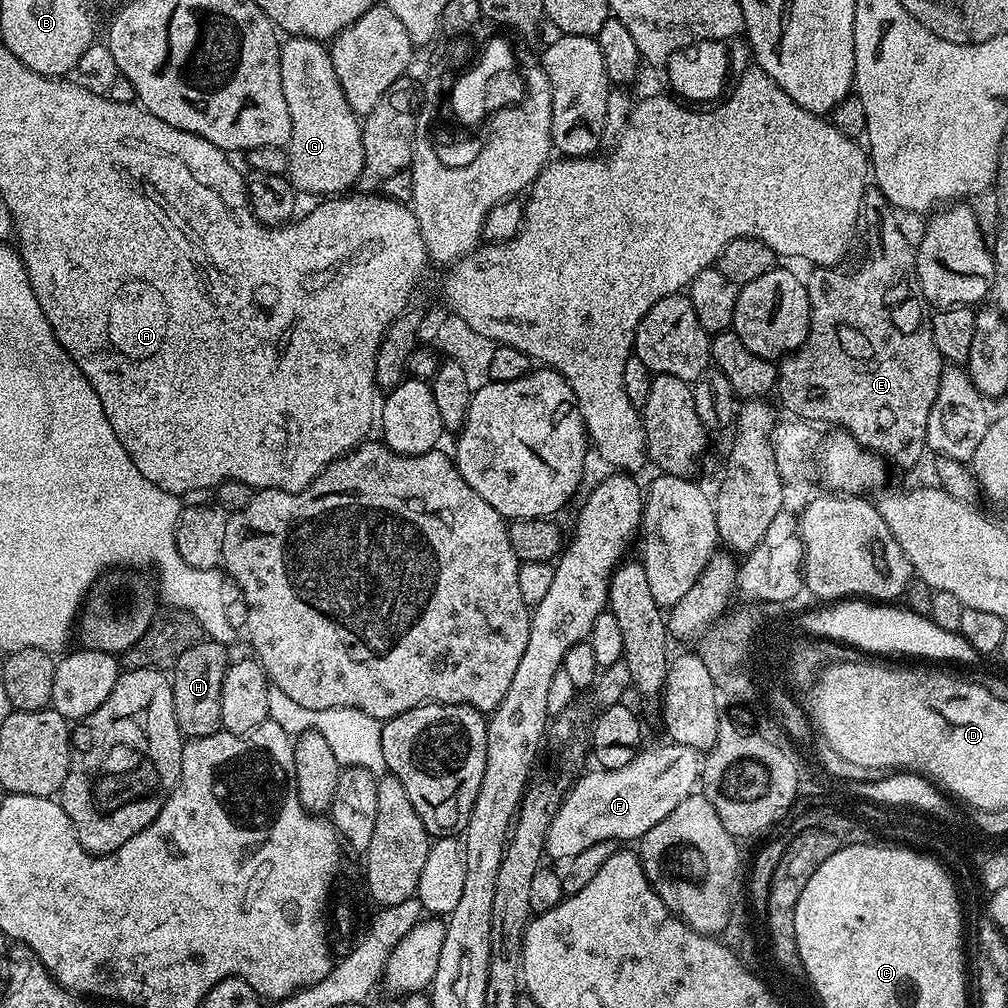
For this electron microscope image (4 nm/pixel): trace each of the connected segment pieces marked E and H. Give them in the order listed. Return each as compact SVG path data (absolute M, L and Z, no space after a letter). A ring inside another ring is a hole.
M872 186L865 191L862 220L865 225L868 223L868 261L861 266L860 272L854 273L853 276L835 276L837 273L831 268L815 269L816 284L820 288L814 288L814 286L808 288L808 333L800 348L779 361L775 391L780 392L780 400L784 403L785 410L792 412L788 414L793 417L805 422L821 420L824 424L832 424L828 426L835 426L837 429L849 432L863 448L868 448L879 456L883 456L885 461L893 465L896 463L900 468L912 468L923 458L924 454L926 455L927 418L930 416L931 407L934 406L934 400L938 395L939 378L946 364L938 346L934 346L930 312L926 307L926 301L916 277L916 254L913 245L911 243L908 245L908 240L904 237L904 232L900 229L895 215L897 216L897 213L892 205L885 201L879 188Z
M207 638L194 643L170 669L174 714L180 727L180 735L188 740L206 738L221 731L222 682L230 663L229 649L217 640Z

